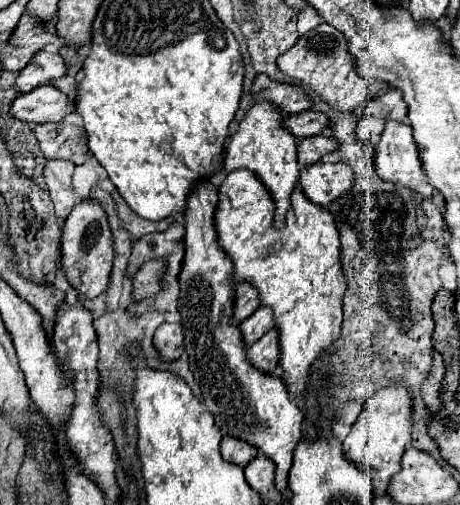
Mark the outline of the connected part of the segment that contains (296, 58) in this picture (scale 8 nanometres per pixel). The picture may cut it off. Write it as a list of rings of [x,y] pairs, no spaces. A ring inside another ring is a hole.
[[[322,23],[316,29],[304,33],[294,47],[278,57],[278,69],[304,85],[310,85],[324,103],[342,113],[354,113],[356,107],[368,99],[368,81],[354,73],[354,63],[350,65],[350,53],[346,53],[346,37],[332,25]]]

